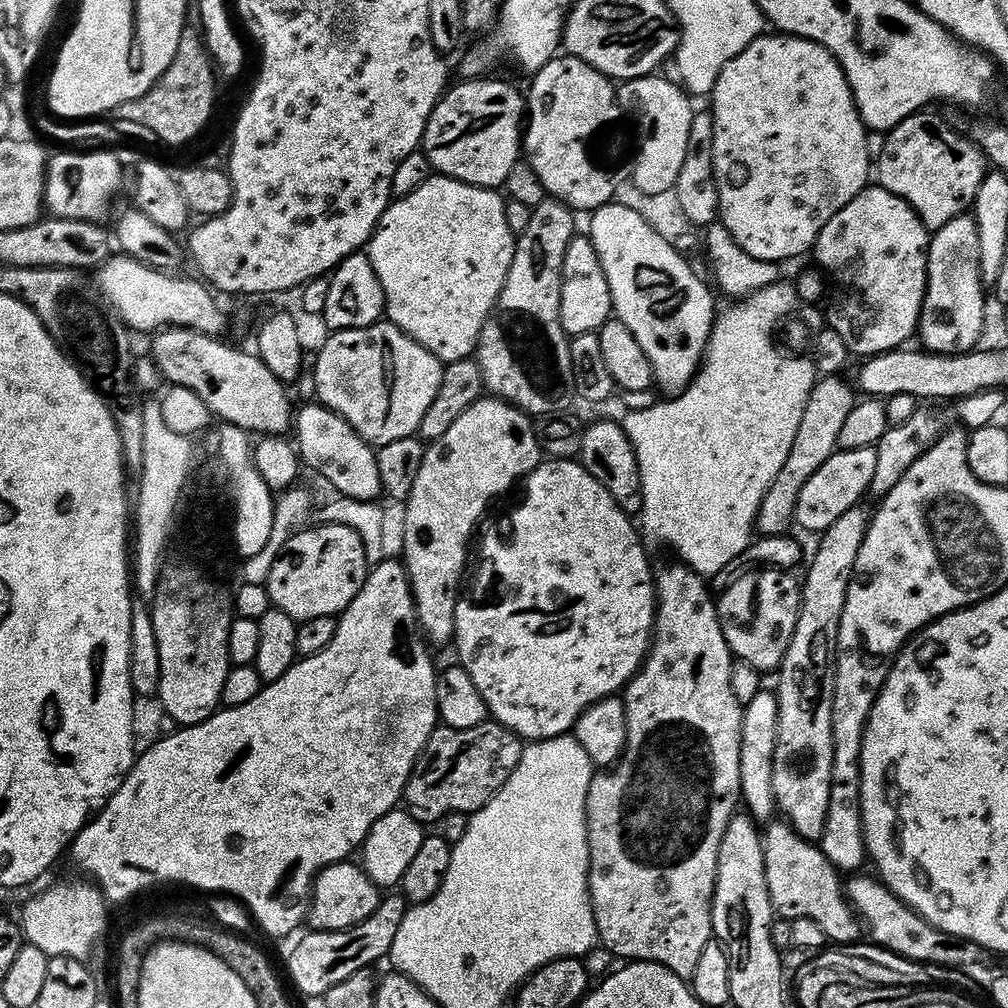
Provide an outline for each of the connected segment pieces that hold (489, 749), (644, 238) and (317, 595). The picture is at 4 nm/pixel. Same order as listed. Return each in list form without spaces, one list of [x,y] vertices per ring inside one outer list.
[[[491,718],[469,728],[437,726],[412,767],[404,787],[402,807],[425,826],[431,825],[431,820],[440,820],[451,812],[476,812],[486,806],[510,774],[514,774],[514,766],[518,766],[523,749],[524,744],[519,736]]]
[[[609,202],[592,209],[591,213],[587,237],[592,241],[606,274],[615,319],[623,322],[626,330],[634,334],[638,346],[642,346],[642,351],[650,362],[655,387],[660,387],[664,394],[679,394],[692,381],[704,358],[704,347],[708,345],[708,335],[712,333],[714,319],[712,292],[704,285],[703,278],[698,274],[700,272],[678,254],[672,241],[656,233],[630,206],[623,202]]]
[[[316,522],[313,528],[301,527],[292,533],[280,557],[270,566],[266,581],[270,602],[297,622],[323,616],[339,617],[354,602],[354,594],[362,590],[369,567],[362,538],[350,526]]]

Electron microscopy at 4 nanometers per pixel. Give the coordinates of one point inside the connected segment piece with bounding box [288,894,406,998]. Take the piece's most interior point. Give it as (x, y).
(319, 960)

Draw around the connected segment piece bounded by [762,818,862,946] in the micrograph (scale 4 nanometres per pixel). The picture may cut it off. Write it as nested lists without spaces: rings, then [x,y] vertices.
[[[776,818],[763,829],[764,873],[768,896],[777,913],[788,916],[789,921],[810,918],[822,926],[829,941],[837,940],[837,945],[848,946],[851,940],[862,936],[862,924],[849,903],[842,887],[841,877],[832,863],[820,853],[815,843],[803,840],[787,822]]]

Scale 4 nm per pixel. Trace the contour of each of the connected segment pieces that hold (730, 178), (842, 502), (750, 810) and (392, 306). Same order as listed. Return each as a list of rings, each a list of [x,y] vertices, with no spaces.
[[[768,35],[757,36],[738,55],[730,58],[730,62],[726,62],[726,66],[722,66],[722,70],[716,79],[716,85],[712,88],[710,93],[710,99],[712,99],[712,108],[710,107],[712,117],[712,173],[718,186],[719,223],[724,225],[724,229],[734,238],[734,242],[738,242],[738,246],[742,246],[742,250],[746,250],[746,254],[750,254],[759,260],[781,262],[780,260],[792,260],[795,256],[802,255],[803,252],[811,253],[822,226],[826,226],[826,222],[830,222],[833,214],[842,210],[842,206],[846,206],[846,202],[850,202],[850,198],[854,198],[854,194],[858,194],[863,188],[869,187],[869,133],[864,127],[864,121],[860,118],[859,109],[856,108],[856,99],[852,96],[852,88],[844,76],[844,69],[840,67],[840,63],[828,49],[801,36]]]
[[[873,446],[857,448],[840,448],[832,452],[806,482],[802,482],[802,490],[798,490],[798,502],[794,506],[794,524],[798,529],[823,534],[827,528],[834,526],[834,521],[846,510],[857,507],[865,495],[869,495],[874,470],[878,466],[878,454]]]
[[[761,690],[754,695],[754,698],[750,699],[748,704],[743,705],[744,717],[742,718],[742,734],[740,735],[740,753],[738,754],[738,770],[740,771],[740,798],[743,807],[746,809],[749,816],[756,821],[757,825],[764,826],[769,823],[777,815],[778,809],[776,806],[776,799],[774,798],[774,786],[772,785],[772,779],[774,778],[774,746],[778,742],[778,698],[775,691]]]
[[[433,174],[418,190],[389,203],[366,245],[382,286],[387,319],[442,362],[473,355],[477,337],[500,296],[514,247],[514,235],[506,224],[505,201],[499,191]]]

